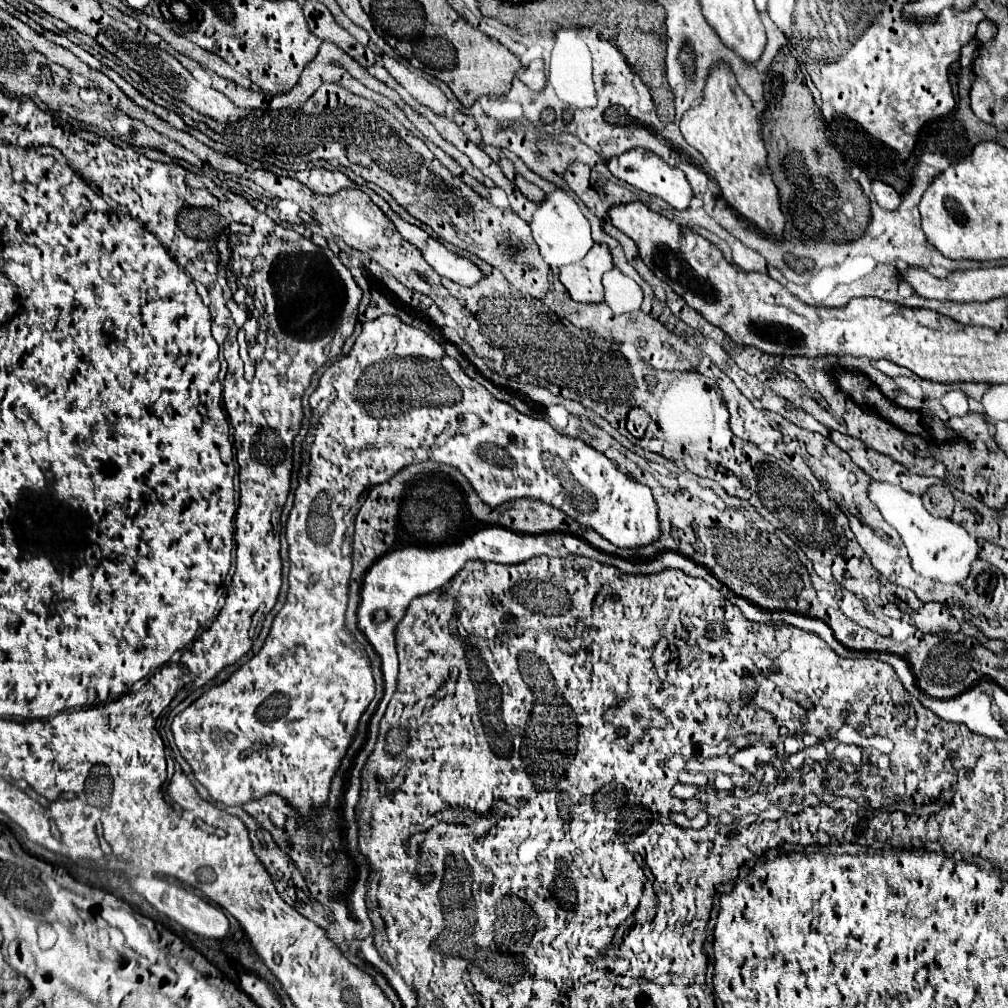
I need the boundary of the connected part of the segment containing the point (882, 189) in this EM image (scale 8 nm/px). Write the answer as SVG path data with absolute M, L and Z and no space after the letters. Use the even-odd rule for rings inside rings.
M874 180L872 182L872 192L876 196L876 202L880 208L884 210L896 210L898 204L900 204L900 194L896 190L892 190L892 186L880 182L880 180Z

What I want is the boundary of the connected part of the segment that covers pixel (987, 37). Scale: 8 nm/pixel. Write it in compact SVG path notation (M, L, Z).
M984 18L980 24L978 24L978 32L976 32L976 40L978 42L990 42L990 40L994 40L994 32L996 32L996 24L994 24L994 20L990 20L990 18Z

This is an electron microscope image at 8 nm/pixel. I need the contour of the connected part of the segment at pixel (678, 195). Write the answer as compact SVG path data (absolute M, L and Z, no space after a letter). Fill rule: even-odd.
M636 148L636 150L630 150L630 152L624 152L620 154L618 158L610 158L608 160L608 168L612 172L614 178L650 194L650 196L658 196L662 198L664 202L668 202L670 206L674 206L676 210L688 210L690 206L690 200L694 196L692 188L690 188L690 182L686 180L684 172L680 168L674 168L670 164L666 164L658 154L650 152L650 150L644 150L644 148Z

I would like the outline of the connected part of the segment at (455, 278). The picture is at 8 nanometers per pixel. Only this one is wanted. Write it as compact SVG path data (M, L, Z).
M364 186L364 192L370 192L370 198L380 206L380 210L394 222L394 226L398 228L398 232L412 242L422 256L426 258L426 262L444 278L460 284L460 286L474 286L484 278L484 272L470 260L450 252L446 246L442 246L438 240L434 240L432 236L428 236L428 232L424 232L422 228L402 220L384 198L380 198L376 192L372 192L368 186Z

